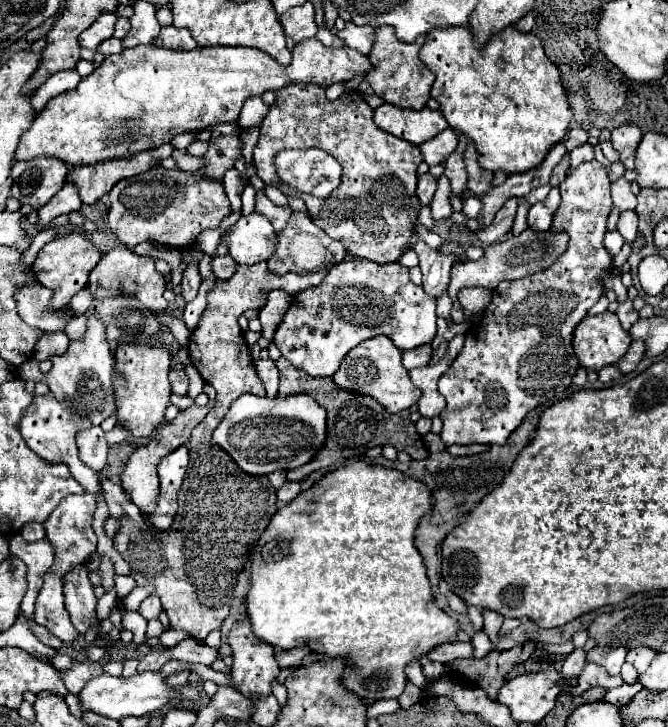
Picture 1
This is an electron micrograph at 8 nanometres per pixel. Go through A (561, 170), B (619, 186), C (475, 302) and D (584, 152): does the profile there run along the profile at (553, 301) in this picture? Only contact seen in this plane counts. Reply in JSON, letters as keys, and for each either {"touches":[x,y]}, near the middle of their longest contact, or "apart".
{"A":{"touches":[564,178]},"B":{"touches":[610,194]},"C":{"touches":[487,306]},"D":{"touches":[581,162]}}

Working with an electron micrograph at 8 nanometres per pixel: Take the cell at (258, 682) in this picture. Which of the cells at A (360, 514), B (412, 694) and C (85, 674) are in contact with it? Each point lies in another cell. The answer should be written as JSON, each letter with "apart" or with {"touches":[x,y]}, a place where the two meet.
{"A":{"touches":[259,638]},"B":"apart","C":"apart"}

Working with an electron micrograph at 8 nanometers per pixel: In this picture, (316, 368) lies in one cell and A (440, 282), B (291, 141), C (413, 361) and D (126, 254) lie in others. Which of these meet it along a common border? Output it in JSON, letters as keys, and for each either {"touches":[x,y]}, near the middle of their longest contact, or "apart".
{"A":{"touches":[428,294]},"B":{"touches":[374,261]},"C":{"touches":[416,346]},"D":"apart"}

